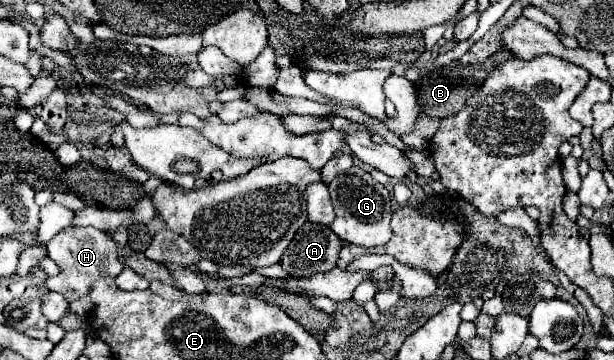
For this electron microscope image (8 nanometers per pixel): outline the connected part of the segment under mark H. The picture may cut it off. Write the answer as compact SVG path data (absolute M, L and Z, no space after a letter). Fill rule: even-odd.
M67 228L61 230L49 244L47 244L49 258L57 262L61 274L47 280L47 288L63 294L67 300L75 300L89 292L89 286L95 278L101 276L117 276L123 270L123 260L119 256L117 244L111 236L97 228Z

